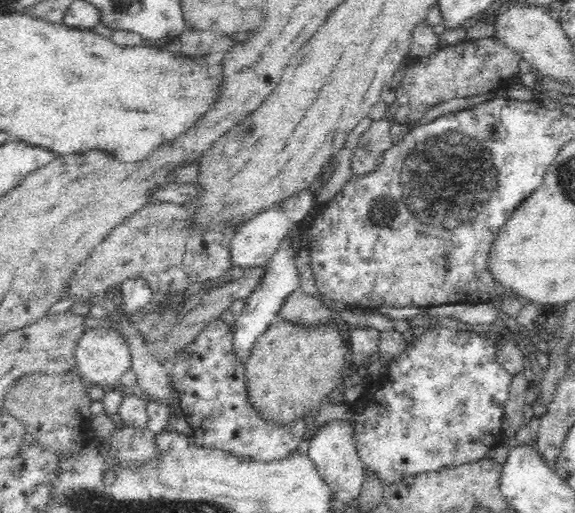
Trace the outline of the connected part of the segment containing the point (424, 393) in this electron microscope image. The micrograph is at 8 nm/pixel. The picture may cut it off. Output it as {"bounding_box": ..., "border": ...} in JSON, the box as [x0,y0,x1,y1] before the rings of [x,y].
{"bounding_box":[353,325,514,486],"border":[[[435,325],[426,329],[420,338],[413,338],[408,343],[406,350],[391,360],[387,372],[378,376],[383,384],[381,384],[379,390],[375,390],[375,394],[379,392],[385,398],[360,398],[361,402],[365,402],[365,404],[357,404],[357,408],[355,408],[355,420],[353,420],[353,424],[355,424],[355,440],[353,442],[357,445],[357,452],[365,467],[366,475],[377,477],[384,486],[393,486],[393,484],[403,482],[407,477],[477,462],[479,459],[484,459],[489,450],[493,450],[494,447],[499,445],[503,439],[502,418],[505,412],[505,405],[510,397],[510,386],[514,375],[497,360],[497,350],[496,339],[493,335],[469,332],[468,329],[457,330]]]}

